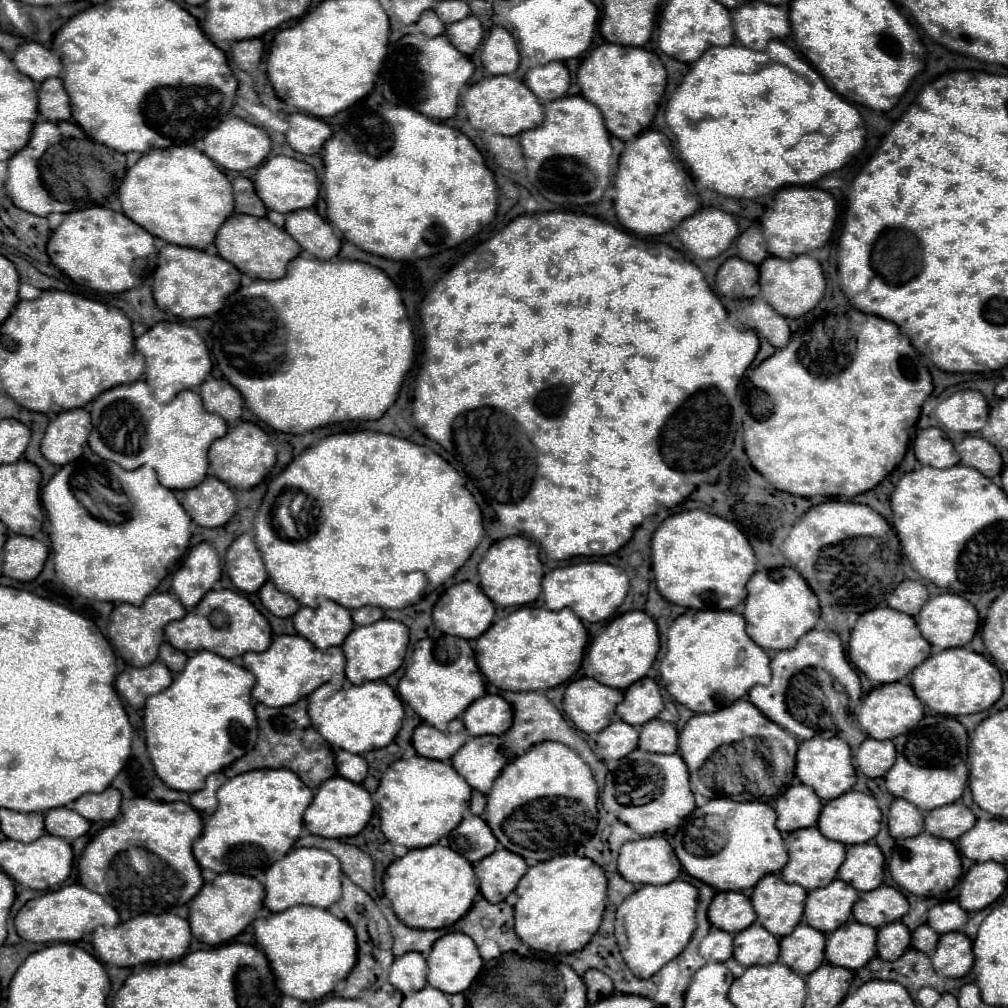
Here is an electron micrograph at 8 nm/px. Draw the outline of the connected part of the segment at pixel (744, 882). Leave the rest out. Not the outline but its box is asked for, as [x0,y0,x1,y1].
[671,797,789,889]

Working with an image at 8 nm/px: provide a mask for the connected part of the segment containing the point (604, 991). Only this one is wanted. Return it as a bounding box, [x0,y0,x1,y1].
[583,969,615,1003]

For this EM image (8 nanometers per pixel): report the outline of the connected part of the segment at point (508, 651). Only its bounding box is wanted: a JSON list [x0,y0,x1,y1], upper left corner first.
[475,607,587,691]

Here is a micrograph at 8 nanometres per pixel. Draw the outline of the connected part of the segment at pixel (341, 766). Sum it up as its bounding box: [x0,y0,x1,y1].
[337,749,369,783]

